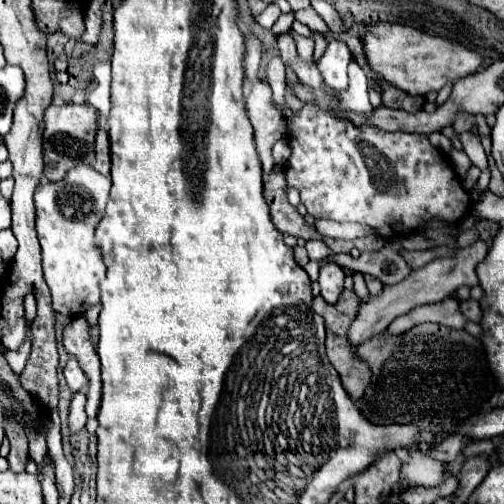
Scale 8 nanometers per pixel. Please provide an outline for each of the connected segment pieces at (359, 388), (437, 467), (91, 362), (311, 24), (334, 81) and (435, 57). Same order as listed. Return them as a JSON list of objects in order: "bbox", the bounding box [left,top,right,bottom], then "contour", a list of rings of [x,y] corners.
[{"bbox":[314,290,372,400],"contour":[[[344,290],[336,304],[326,304],[326,300],[322,296],[318,296],[314,300],[314,310],[320,316],[324,316],[324,320],[326,320],[326,352],[328,352],[328,358],[330,358],[332,366],[336,368],[336,372],[340,374],[344,390],[350,394],[352,400],[362,400],[364,390],[368,388],[368,384],[372,380],[372,370],[368,368],[368,364],[364,364],[364,360],[360,360],[356,356],[356,348],[352,348],[352,344],[348,342],[348,328],[350,328],[352,320],[356,318],[360,302],[362,300],[352,290]]]},{"bbox":[402,448,444,486],"contour":[[[408,448],[410,462],[402,466],[402,474],[410,486],[438,486],[444,480],[444,464],[426,456],[424,448]]]},{"bbox":[62,316,100,418],"contour":[[[84,316],[72,318],[70,324],[64,326],[62,334],[62,344],[64,350],[74,356],[84,368],[84,374],[88,374],[88,390],[86,390],[86,414],[88,418],[98,416],[100,408],[100,360],[96,354],[96,344],[92,342],[90,336],[90,324],[86,322]]]},{"bbox":[294,7,329,34],"contour":[[[312,7],[299,10],[295,12],[294,16],[296,20],[306,24],[312,32],[321,32],[325,34],[329,31],[326,23]]]},{"bbox":[318,40,352,90],"contour":[[[332,40],[324,52],[324,56],[318,62],[318,70],[324,76],[324,82],[334,90],[348,88],[348,74],[346,68],[350,64],[352,56],[344,42]]]},{"bbox":[358,22,482,96],"contour":[[[398,22],[366,24],[364,28],[360,28],[358,36],[362,42],[364,62],[376,90],[380,90],[382,82],[386,80],[402,92],[408,92],[412,96],[424,96],[430,90],[440,90],[446,82],[456,82],[458,78],[472,74],[482,64],[482,56],[474,50]]]}]

